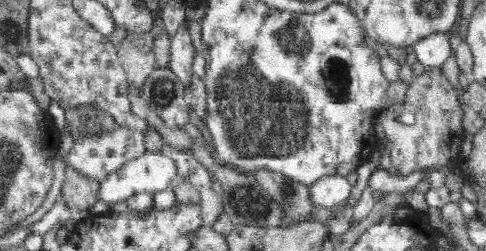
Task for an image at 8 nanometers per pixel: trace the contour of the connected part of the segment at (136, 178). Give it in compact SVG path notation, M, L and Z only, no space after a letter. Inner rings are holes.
M147 151L139 157L124 163L121 168L117 169L100 184L99 201L112 204L119 201L124 201L128 197L136 194L151 194L165 191L173 187L180 179L175 162L168 157L165 157L159 151Z

